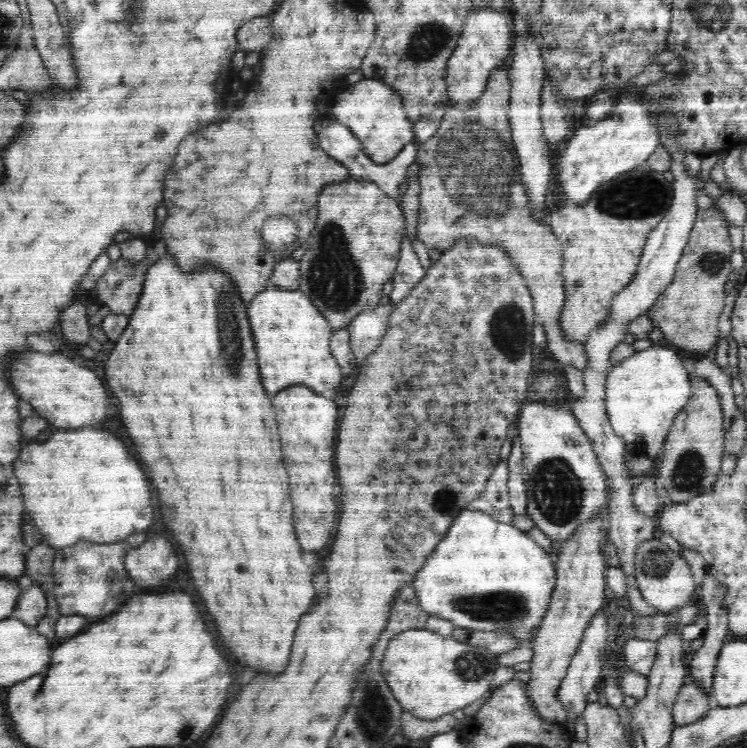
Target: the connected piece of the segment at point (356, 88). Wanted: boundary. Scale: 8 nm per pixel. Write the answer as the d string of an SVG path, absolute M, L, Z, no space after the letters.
M363 79L353 84L338 95L330 112L324 116L332 121L344 124L351 130L351 133L362 143L363 151L372 159L373 163L385 165L399 154L405 144L412 142L413 123L407 118L401 96L393 91L391 87L375 79Z

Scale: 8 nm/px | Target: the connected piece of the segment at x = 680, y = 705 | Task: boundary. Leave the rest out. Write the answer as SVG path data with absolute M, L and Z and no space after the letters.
M687 681L678 691L672 707L673 721L676 727L692 724L712 710L712 696L703 692L696 683Z

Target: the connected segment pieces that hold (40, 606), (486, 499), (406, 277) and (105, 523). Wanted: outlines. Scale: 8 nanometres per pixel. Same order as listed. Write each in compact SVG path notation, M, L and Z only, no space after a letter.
M26 580L22 584L21 593L12 615L27 625L36 627L47 612L47 593L42 590L40 583Z
M498 461L485 484L484 492L481 492L476 499L471 500L467 508L488 513L494 520L510 525L514 520L515 512L509 501L508 477L508 461Z
M404 234L404 238L402 238L402 246L400 246L399 255L400 258L392 278L393 289L389 294L389 302L395 305L403 298L406 298L408 293L426 274L406 234Z
M96 428L56 430L44 444L30 444L14 462L26 512L51 548L62 549L80 540L112 544L154 522L150 488L138 460L114 434Z

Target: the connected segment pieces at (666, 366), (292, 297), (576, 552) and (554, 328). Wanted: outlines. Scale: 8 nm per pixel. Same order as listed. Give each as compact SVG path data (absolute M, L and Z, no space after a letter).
M663 342L653 344L647 350L638 351L609 369L605 390L605 407L613 431L622 438L624 443L626 474L636 478L636 476L650 474L650 470L654 470L652 466L654 466L654 462L658 462L658 450L662 450L662 446L664 446L664 440L668 436L674 417L688 402L690 396L690 376L684 369L677 350Z
M266 287L247 306L248 320L250 320L254 342L256 342L260 378L266 392L280 392L292 384L304 385L317 393L339 386L344 374L329 345L333 333L330 330L331 326L307 294L299 288Z
M596 518L594 522L584 523L556 553L557 576L552 600L530 644L533 648L533 657L526 668L532 678L525 684L533 714L548 722L563 724L567 718L566 709L558 699L560 684L565 680L572 656L582 646L584 632L595 616L601 612L600 609L605 602L604 571L608 568L608 564L600 550L600 541L606 534L604 519Z
M501 67L498 71L491 75L491 79L488 80L487 88L483 95L479 97L476 102L472 104L468 110L462 112L456 111L454 108L444 114L444 118L441 120L441 124L434 136L429 137L420 144L418 154L416 154L415 162L419 166L419 182L420 182L420 196L419 196L419 208L417 209L417 238L424 243L424 246L428 250L448 251L454 247L458 242L476 242L478 246L482 247L500 247L502 251L509 257L513 266L517 267L517 270L521 273L521 278L525 281L525 286L528 287L529 294L532 295L533 311L535 316L535 324L539 324L544 327L545 336L547 339L548 348L552 354L562 365L574 365L574 367L580 369L583 372L586 364L585 345L582 345L580 341L571 341L570 338L563 333L562 327L562 314L564 308L564 300L567 298L566 289L564 288L563 266L564 266L564 253L563 246L558 240L551 229L551 224L548 218L544 218L543 221L536 221L532 217L532 211L530 211L529 196L527 196L526 188L522 183L522 175L520 175L520 159L516 155L515 143L512 140L512 130L509 124L508 108L510 104L511 96L511 83L509 80L509 70Z

